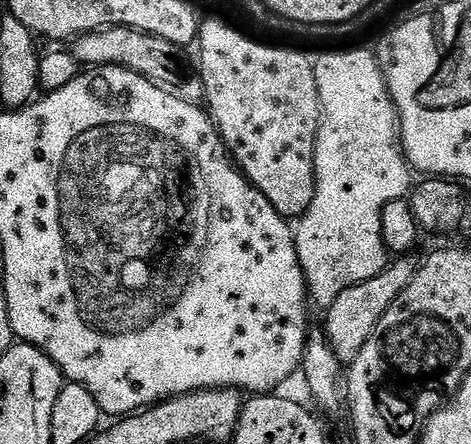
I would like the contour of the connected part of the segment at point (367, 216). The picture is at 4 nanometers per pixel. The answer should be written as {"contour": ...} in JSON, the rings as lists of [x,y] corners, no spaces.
{"contour":[[[352,48],[349,52],[328,52],[315,57],[320,95],[320,129],[316,135],[316,189],[310,210],[294,224],[296,253],[308,282],[311,303],[326,310],[350,286],[380,276],[390,263],[382,238],[382,210],[390,202],[405,199],[414,187],[413,169],[404,157],[400,142],[400,115],[388,92],[375,51]]]}

